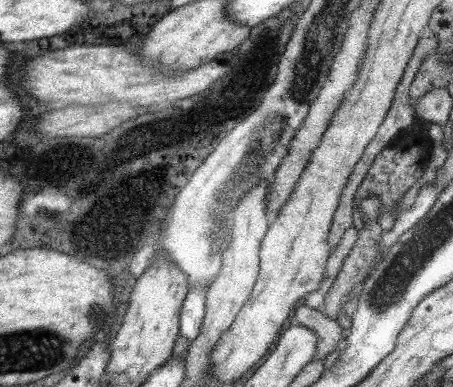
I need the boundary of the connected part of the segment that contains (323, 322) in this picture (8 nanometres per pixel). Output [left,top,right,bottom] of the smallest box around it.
[289,306,341,360]

